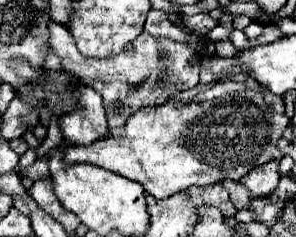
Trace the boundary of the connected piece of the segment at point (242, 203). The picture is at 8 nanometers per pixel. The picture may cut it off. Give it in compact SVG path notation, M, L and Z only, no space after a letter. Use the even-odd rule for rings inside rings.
M223 183L223 187L229 191L231 201L235 203L237 211L239 209L247 209L251 205L251 193L241 183Z

